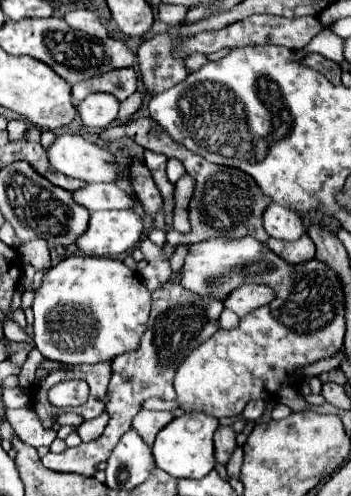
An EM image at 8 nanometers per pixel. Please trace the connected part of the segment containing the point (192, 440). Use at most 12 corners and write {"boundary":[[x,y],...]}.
{"boundary":[[174,417],[154,441],[156,465],[202,479],[214,461],[218,419]]}

